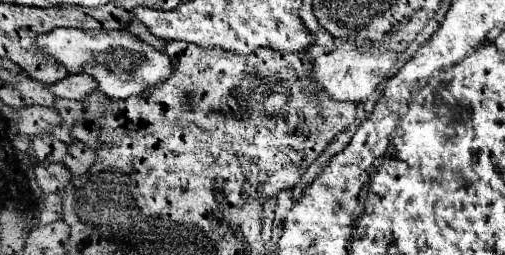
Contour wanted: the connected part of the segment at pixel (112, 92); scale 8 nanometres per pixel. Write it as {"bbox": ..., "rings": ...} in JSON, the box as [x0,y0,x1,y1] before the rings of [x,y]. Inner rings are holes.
{"bbox":[34,28,170,98],"rings":[[[54,28],[52,32],[40,34],[34,44],[42,54],[52,56],[60,66],[68,70],[68,74],[88,74],[98,82],[98,90],[106,94],[108,98],[128,98],[138,92],[146,92],[150,84],[158,84],[158,80],[166,78],[166,72],[170,72],[170,58],[162,52],[156,50],[132,34],[124,30],[114,30],[114,32],[90,32],[90,30],[78,30],[78,28]]]}

